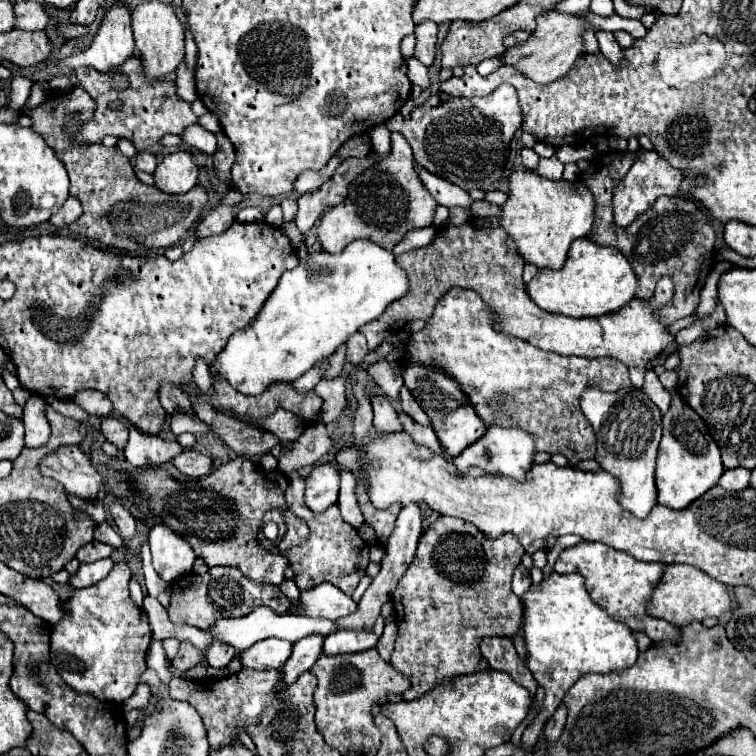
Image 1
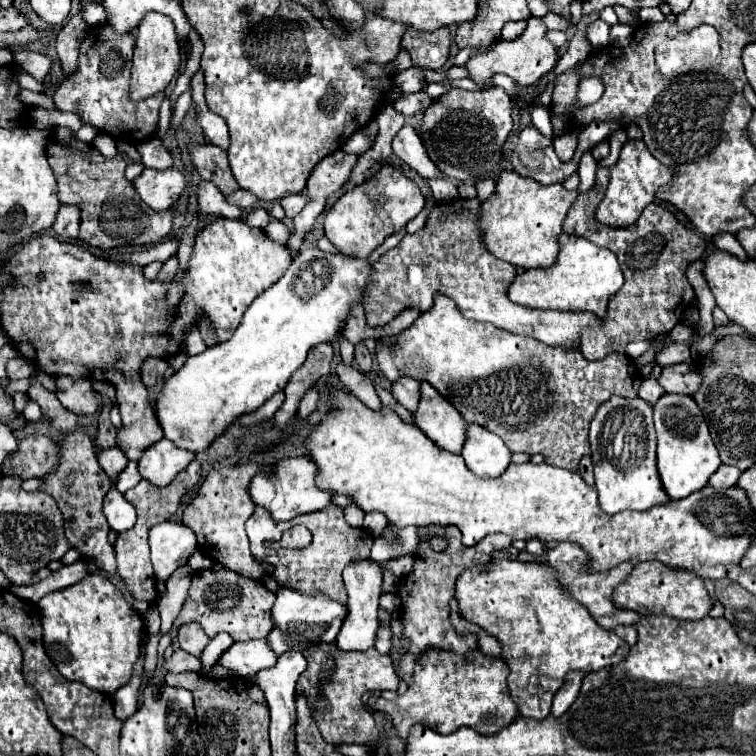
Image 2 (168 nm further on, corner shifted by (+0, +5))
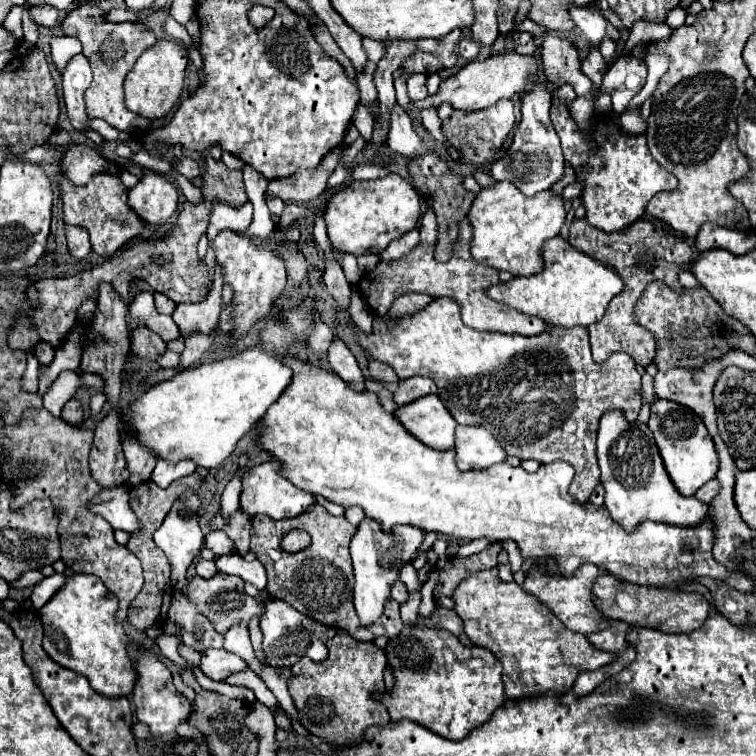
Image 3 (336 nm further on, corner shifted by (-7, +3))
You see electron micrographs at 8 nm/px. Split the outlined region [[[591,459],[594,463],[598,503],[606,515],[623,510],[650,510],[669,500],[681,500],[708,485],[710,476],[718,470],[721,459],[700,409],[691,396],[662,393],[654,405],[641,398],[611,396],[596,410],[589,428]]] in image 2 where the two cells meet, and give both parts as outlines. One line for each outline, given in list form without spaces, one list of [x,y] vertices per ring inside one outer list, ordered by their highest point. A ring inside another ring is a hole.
[[[662,393],[652,405],[657,436],[657,467],[664,490],[671,500],[687,498],[708,485],[721,459],[700,409],[691,396]]]
[[[611,396],[596,410],[589,428],[598,503],[606,515],[623,510],[650,510],[670,499],[657,467],[657,436],[652,405],[641,398]]]

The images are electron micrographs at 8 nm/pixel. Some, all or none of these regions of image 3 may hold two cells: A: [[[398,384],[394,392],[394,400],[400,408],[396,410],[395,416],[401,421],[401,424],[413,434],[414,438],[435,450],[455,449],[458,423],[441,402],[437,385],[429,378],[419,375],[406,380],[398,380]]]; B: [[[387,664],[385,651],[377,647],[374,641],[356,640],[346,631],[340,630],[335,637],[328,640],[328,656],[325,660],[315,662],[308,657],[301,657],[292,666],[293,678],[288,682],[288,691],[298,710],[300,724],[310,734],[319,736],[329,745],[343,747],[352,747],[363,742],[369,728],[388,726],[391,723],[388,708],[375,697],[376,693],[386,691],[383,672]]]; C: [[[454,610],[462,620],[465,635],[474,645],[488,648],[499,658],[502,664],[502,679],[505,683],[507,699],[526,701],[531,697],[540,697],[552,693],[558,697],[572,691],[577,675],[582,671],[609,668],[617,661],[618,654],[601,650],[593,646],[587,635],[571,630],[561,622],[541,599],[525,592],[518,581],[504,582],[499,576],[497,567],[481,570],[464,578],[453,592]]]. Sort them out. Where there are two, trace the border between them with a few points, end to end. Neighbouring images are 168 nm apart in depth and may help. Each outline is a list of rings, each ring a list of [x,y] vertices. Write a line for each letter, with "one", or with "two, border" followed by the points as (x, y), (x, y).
A: two, border (437, 393), (428, 393), (414, 401), (399, 406)
B: one
C: one

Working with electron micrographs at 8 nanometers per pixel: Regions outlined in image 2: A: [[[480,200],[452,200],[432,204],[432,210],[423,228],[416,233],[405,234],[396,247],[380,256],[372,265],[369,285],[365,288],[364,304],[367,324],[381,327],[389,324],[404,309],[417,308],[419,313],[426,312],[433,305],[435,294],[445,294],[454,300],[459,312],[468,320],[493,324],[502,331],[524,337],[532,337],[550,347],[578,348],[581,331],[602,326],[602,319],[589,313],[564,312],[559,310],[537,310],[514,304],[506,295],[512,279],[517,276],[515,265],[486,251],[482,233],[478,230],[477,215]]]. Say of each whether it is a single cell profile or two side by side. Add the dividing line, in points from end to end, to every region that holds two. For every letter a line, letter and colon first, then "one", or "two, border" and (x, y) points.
A: one

